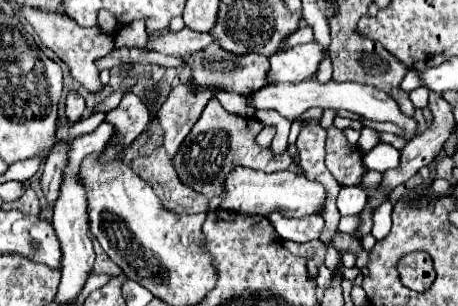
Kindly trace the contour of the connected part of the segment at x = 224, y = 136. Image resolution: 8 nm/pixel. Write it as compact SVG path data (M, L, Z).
M214 97L206 105L204 113L188 133L188 137L182 141L178 153L172 159L172 165L178 173L178 179L192 187L196 193L202 193L204 197L220 197L224 193L224 181L226 175L236 167L250 167L264 173L274 173L288 169L292 165L292 157L288 151L274 155L272 149L264 149L256 143L256 135L262 131L260 123L256 123L254 117L238 117L228 113L220 101Z

